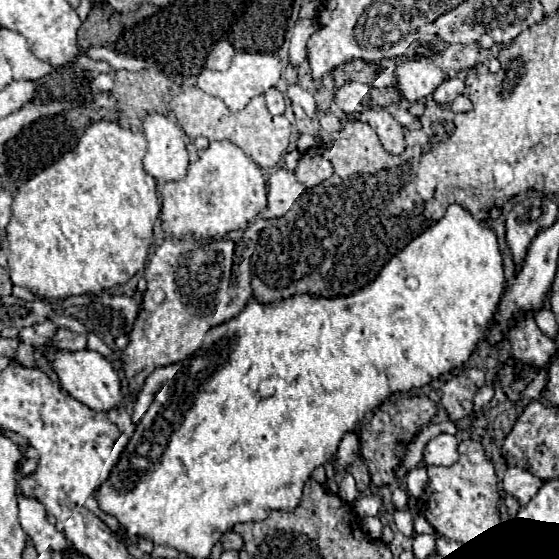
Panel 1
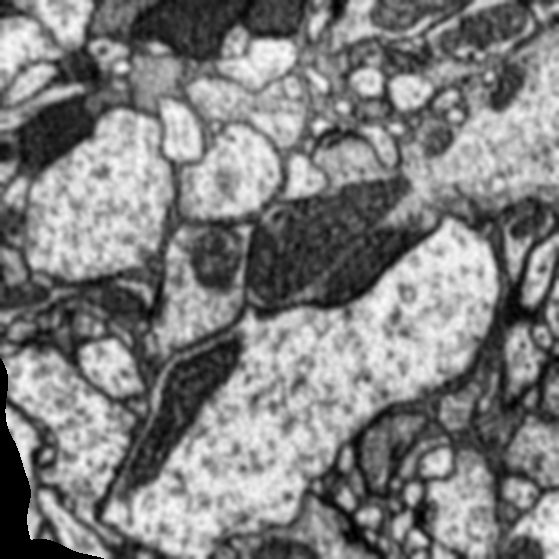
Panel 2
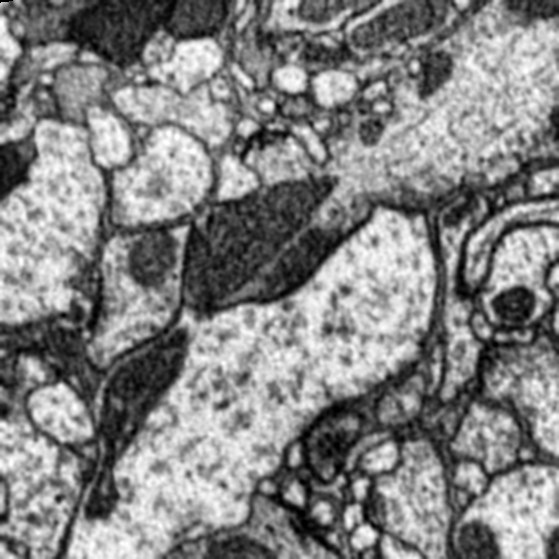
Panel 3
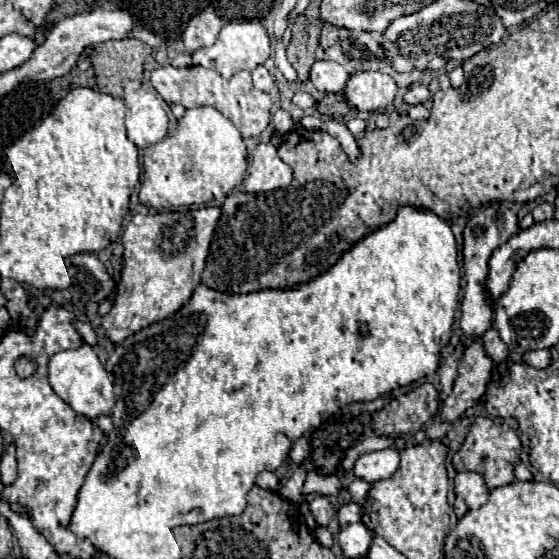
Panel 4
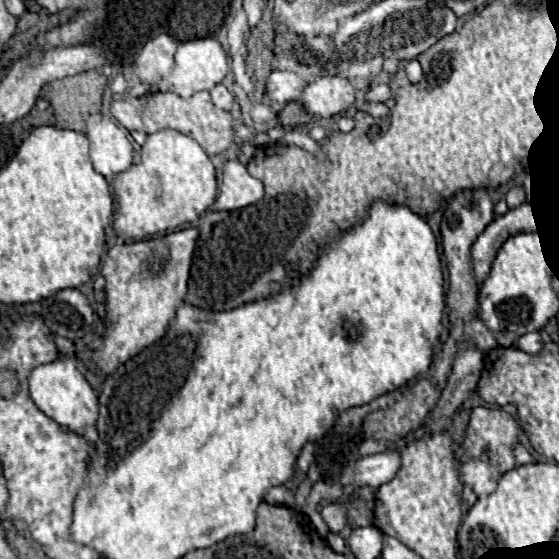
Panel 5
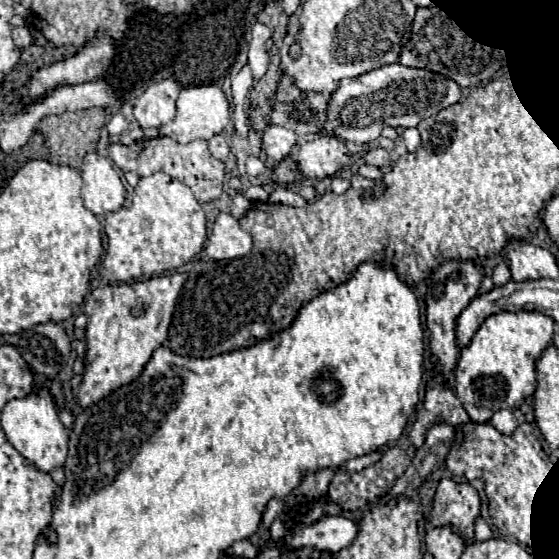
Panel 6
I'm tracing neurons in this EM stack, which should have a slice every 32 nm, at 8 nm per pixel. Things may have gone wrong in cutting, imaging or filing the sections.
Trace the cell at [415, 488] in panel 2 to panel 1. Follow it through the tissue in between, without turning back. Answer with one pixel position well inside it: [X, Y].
[418, 478]

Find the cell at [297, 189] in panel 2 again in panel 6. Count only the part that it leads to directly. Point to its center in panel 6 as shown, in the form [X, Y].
[229, 242]

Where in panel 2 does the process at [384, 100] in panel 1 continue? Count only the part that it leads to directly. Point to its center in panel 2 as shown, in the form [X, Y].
[367, 111]

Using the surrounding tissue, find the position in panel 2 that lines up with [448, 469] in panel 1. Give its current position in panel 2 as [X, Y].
[445, 481]

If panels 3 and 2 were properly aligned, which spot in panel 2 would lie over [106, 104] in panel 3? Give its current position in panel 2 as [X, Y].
[180, 97]

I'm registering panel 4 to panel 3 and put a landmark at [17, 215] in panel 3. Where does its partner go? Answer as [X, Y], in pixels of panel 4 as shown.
[44, 149]

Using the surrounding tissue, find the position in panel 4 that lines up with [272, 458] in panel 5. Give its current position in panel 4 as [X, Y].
[270, 443]

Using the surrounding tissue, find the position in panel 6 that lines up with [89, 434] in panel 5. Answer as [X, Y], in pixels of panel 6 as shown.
[56, 470]

